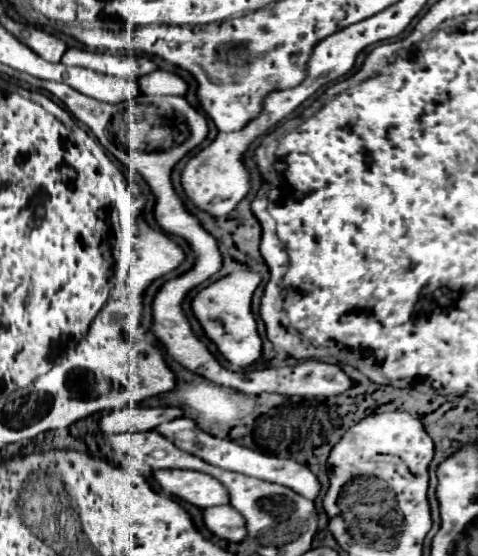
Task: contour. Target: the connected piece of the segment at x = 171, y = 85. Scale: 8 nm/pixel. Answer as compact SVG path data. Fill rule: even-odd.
M154 71L138 79L138 87L144 95L184 95L188 83L170 71Z

